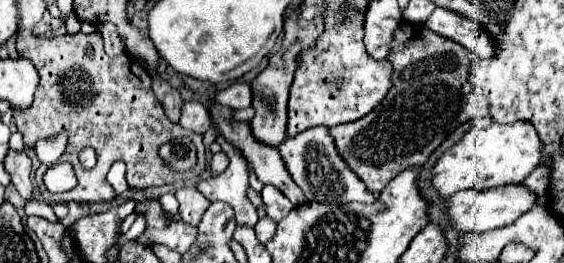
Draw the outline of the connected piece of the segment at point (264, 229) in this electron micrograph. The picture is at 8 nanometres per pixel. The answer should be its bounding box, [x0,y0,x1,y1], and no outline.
[254,218,276,242]

